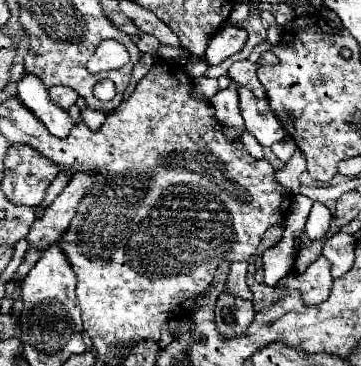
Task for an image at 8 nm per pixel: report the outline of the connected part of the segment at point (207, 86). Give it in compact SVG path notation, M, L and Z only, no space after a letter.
M195 77L195 97L209 101L215 95L217 89L217 81L209 79L209 77Z

